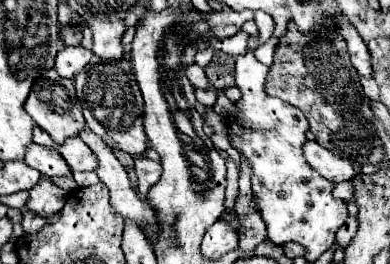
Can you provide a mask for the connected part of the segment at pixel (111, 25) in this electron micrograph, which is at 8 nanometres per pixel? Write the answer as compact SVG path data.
M100 18L92 20L90 24L92 30L92 52L104 60L120 60L124 56L122 48L122 36L126 32L126 22L124 18Z

